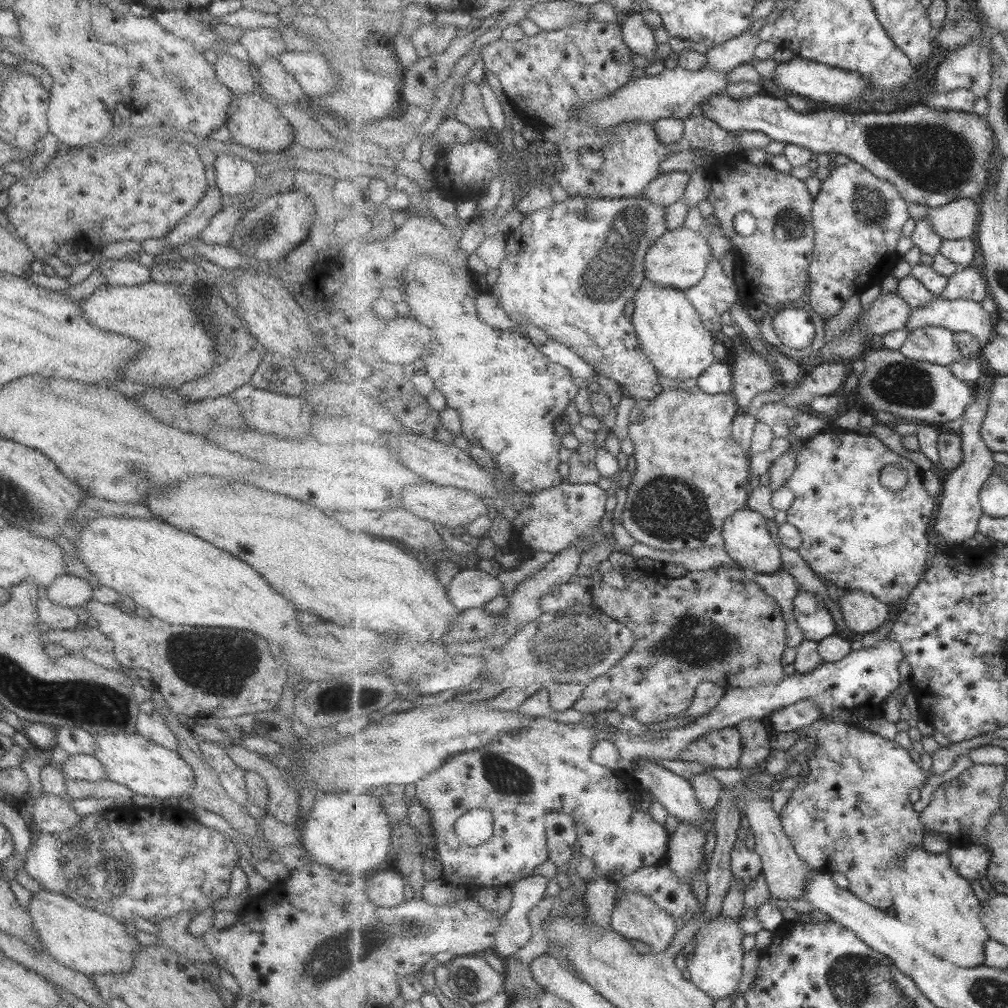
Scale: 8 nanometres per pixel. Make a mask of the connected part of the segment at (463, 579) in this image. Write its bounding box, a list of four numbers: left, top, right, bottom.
[447,566,503,611]

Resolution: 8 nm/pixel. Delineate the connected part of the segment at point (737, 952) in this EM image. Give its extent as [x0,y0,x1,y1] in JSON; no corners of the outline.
[687,914,745,1000]

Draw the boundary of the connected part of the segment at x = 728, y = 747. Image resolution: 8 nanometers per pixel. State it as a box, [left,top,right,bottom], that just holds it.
[682,727,743,768]

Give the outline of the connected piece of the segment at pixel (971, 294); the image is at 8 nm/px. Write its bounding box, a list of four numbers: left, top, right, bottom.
[942,265,990,303]

